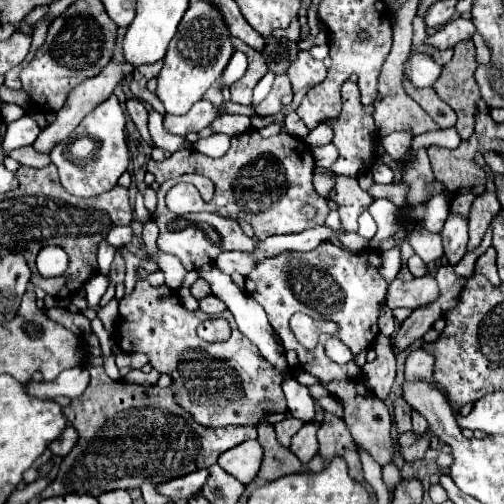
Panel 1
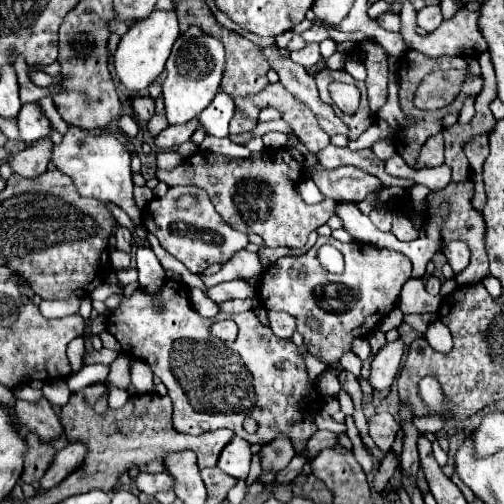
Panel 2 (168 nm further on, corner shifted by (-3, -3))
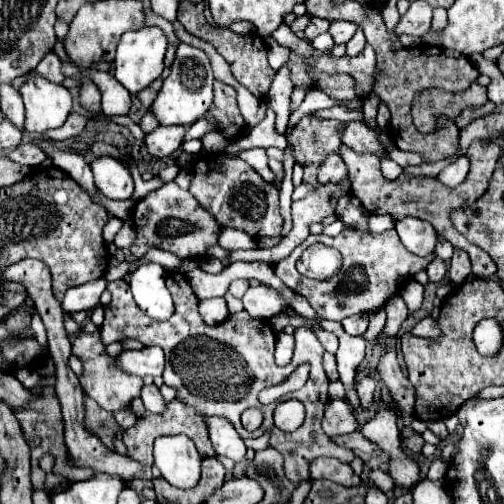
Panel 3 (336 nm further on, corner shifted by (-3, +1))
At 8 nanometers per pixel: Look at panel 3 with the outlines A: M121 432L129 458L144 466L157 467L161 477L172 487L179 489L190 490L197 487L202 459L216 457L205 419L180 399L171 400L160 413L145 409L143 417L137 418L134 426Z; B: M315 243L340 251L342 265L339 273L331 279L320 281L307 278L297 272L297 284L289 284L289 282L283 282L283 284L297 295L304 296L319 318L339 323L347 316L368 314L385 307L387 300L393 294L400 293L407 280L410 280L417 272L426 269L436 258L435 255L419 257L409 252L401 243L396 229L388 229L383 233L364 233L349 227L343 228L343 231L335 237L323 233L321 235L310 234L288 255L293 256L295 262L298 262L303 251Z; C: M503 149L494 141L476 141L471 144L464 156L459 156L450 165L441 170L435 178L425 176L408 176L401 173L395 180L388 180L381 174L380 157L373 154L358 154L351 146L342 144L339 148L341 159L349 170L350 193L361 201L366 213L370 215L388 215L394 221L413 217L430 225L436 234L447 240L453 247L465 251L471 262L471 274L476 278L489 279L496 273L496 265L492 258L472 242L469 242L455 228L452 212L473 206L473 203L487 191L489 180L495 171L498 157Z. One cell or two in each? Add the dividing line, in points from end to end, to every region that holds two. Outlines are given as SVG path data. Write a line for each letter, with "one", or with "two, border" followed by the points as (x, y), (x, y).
A: two, border (201, 459), (194, 443), (186, 435), (161, 435), (153, 442), (154, 465)
B: one
C: two, border (464, 156), (468, 159), (470, 167), (464, 180), (455, 187), (444, 185), (436, 176)

